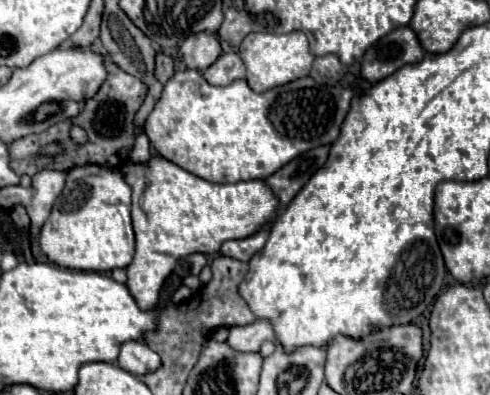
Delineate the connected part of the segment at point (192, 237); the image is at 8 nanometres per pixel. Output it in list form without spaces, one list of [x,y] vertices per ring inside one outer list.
[[[161,156],[151,158],[149,164],[127,162],[123,166],[123,174],[125,174],[125,180],[133,188],[131,218],[133,218],[133,230],[135,230],[135,240],[137,240],[135,258],[127,266],[127,286],[137,306],[145,312],[155,310],[159,302],[161,286],[181,256],[189,256],[195,252],[215,254],[219,252],[223,242],[249,238],[277,218],[279,198],[273,194],[273,190],[269,190],[269,186],[263,180],[249,180],[249,182],[237,182],[237,184],[213,184],[175,166],[173,162]]]

